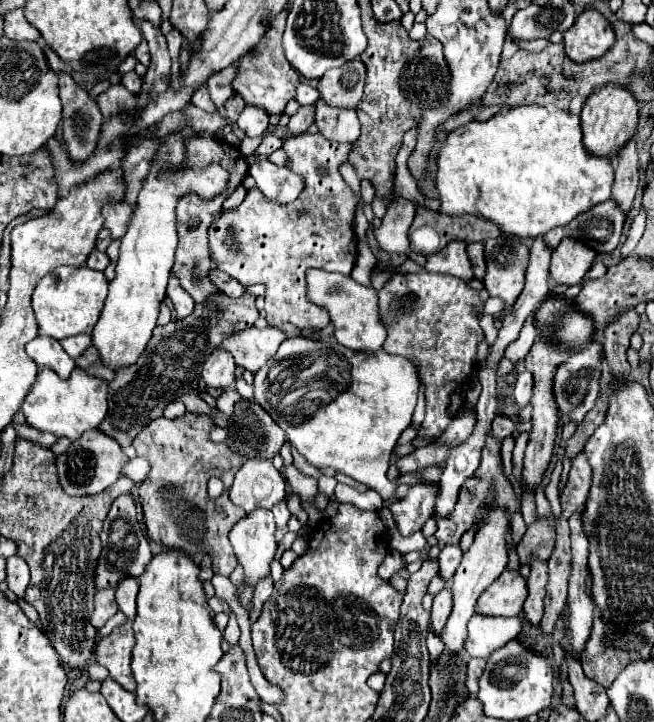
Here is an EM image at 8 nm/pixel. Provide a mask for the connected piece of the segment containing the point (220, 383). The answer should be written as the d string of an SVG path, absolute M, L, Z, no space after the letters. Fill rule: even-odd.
M214 350L202 366L202 378L206 386L214 388L228 388L234 384L236 378L236 362L228 350Z

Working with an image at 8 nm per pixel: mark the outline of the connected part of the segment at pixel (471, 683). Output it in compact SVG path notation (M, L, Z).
M472 658L468 662L468 680L466 680L466 686L468 686L472 696L476 696L476 692L478 692L478 680L480 680L484 668L486 668L486 660L482 660L482 658Z

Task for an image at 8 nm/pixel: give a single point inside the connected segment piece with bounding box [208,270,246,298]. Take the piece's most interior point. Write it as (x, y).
(223, 282)

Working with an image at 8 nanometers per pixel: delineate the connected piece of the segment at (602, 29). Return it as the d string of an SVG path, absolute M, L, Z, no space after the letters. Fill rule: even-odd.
M584 10L564 32L564 48L570 60L590 62L606 54L614 44L614 30L596 10Z

